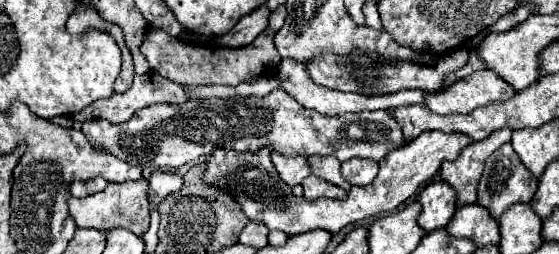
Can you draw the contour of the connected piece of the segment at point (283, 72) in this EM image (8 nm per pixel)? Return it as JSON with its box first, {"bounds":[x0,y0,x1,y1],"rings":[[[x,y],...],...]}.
{"bounds":[276,58,424,116],"rings":[[[284,58],[276,68],[276,80],[280,82],[280,88],[286,90],[298,104],[302,104],[304,108],[310,108],[310,110],[318,110],[320,114],[326,114],[326,116],[342,116],[346,112],[364,112],[364,110],[386,110],[386,108],[398,108],[398,106],[408,106],[408,104],[422,104],[424,100],[424,90],[400,90],[400,92],[394,92],[394,94],[388,94],[388,96],[360,96],[360,94],[344,94],[344,92],[338,92],[338,90],[330,90],[330,88],[324,88],[322,84],[316,84],[308,72],[304,70],[304,64],[298,62],[298,60],[292,60],[292,58]]]}

